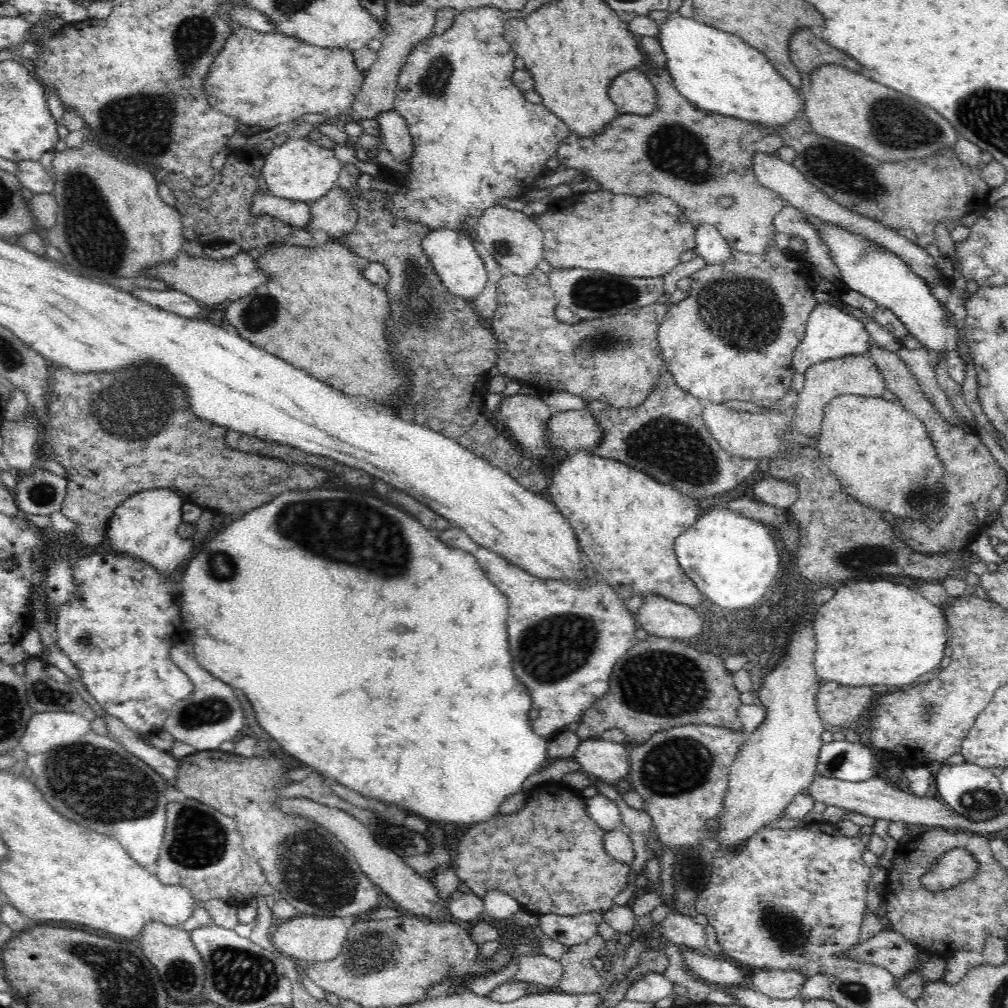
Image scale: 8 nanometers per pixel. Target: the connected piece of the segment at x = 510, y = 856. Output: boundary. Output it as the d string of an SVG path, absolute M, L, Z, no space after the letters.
M546 781L526 794L525 806L518 814L498 814L489 822L470 826L454 851L456 875L461 887L484 898L488 890L499 890L515 898L522 909L537 916L550 912L576 916L584 912L606 912L614 898L627 889L630 866L610 856L604 849L602 832L586 813L587 800L568 784Z

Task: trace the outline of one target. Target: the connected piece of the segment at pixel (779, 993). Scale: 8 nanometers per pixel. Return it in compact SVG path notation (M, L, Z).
M768 970L756 971L751 977L753 986L766 996L775 999L796 998L801 993L808 976L806 972L795 970Z

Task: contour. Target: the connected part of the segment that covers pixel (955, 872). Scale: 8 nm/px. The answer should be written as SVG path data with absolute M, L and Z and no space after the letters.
M955 849L944 854L939 864L923 877L923 885L931 891L948 890L964 882L966 878L972 878L978 872L978 862L972 854L963 849Z

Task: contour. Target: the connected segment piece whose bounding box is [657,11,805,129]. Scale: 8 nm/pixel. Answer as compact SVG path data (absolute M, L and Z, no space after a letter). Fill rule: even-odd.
M678 11L670 12L670 16L661 21L659 35L664 49L667 66L673 83L677 89L693 104L706 112L716 115L730 116L768 128L778 129L797 118L798 111L804 110L803 94L794 88L759 50L749 43L742 42L738 36L728 32L720 32L702 24L696 17L685 17Z

